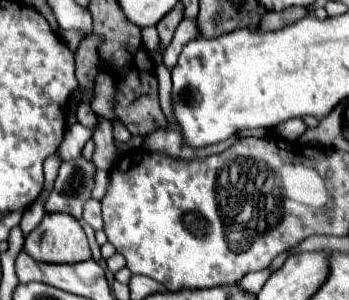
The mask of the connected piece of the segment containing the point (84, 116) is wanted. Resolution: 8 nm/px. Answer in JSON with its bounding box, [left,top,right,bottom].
[77,102,99,130]

